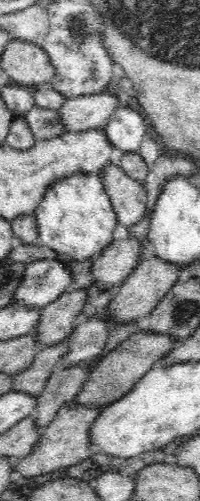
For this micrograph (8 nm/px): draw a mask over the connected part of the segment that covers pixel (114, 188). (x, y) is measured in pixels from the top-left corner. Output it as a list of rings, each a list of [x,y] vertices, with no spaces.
[[[113,163],[104,166],[100,177],[118,222],[128,227],[141,222],[148,204],[144,185]]]

